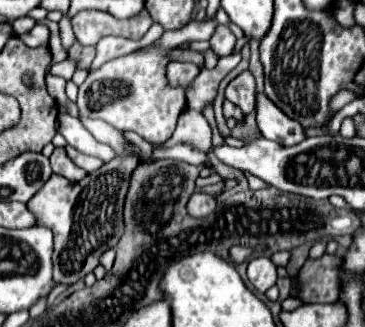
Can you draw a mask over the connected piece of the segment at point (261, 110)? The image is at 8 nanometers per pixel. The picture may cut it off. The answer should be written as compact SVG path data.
M264 93L256 95L256 125L266 139L282 145L296 145L304 139L302 125L288 119Z

